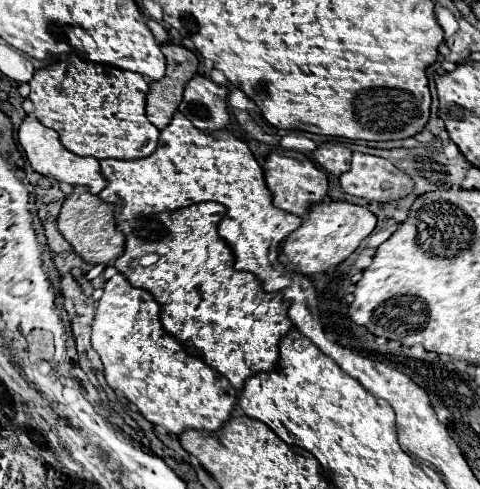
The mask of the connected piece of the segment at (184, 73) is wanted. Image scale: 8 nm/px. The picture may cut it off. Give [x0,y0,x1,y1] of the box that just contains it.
[147,43,199,129]

